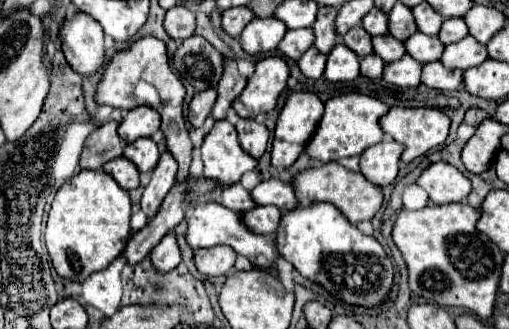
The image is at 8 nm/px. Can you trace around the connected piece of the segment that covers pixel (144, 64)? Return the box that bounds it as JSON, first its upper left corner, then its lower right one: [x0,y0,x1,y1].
[96,36,192,182]

